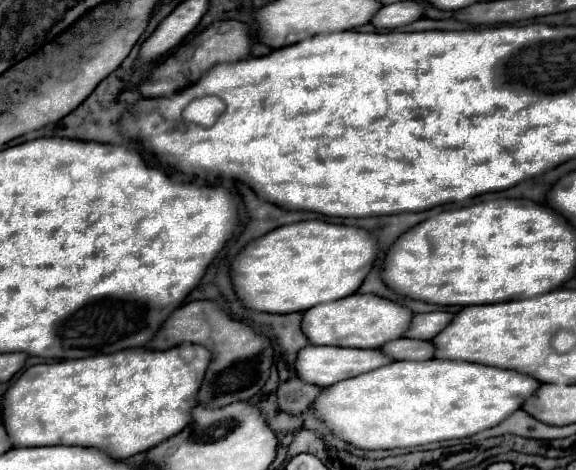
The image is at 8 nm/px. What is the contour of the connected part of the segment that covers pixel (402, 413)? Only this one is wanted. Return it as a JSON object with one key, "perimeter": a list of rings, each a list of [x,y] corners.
{"perimeter":[[[424,360],[390,362],[362,376],[322,388],[314,416],[340,440],[360,450],[392,450],[424,446],[424,438],[468,438],[500,424],[540,384],[514,370],[494,366]]]}

